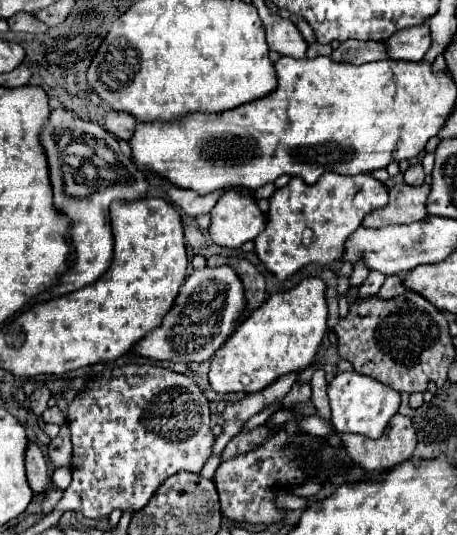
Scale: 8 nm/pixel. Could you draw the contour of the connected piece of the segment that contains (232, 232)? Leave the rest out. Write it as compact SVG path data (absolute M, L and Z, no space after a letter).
M226 191L214 205L210 237L216 245L238 249L246 241L256 239L264 231L264 215L256 205L256 199L238 191Z

